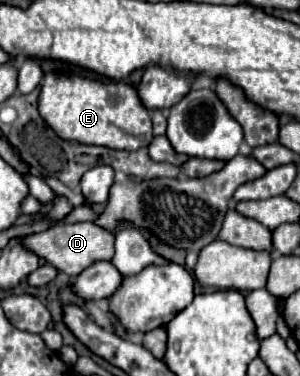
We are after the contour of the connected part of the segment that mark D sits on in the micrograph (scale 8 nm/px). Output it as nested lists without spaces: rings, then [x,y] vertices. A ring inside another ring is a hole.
[[[63,223],[49,227],[47,231],[29,235],[23,239],[27,249],[37,253],[39,257],[45,257],[47,263],[57,267],[59,271],[77,277],[85,267],[91,267],[97,261],[111,261],[113,257],[113,245],[115,245],[115,233],[105,231],[97,223]]]

